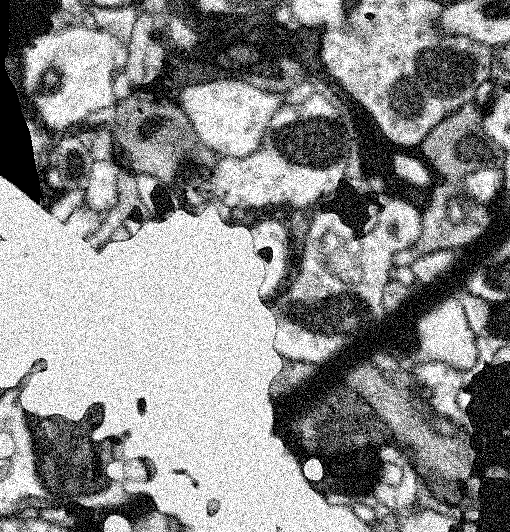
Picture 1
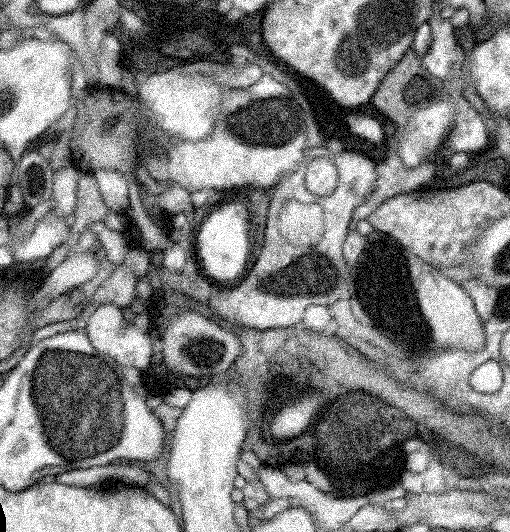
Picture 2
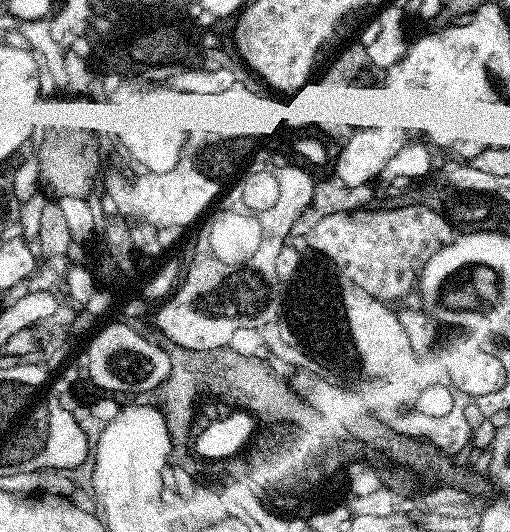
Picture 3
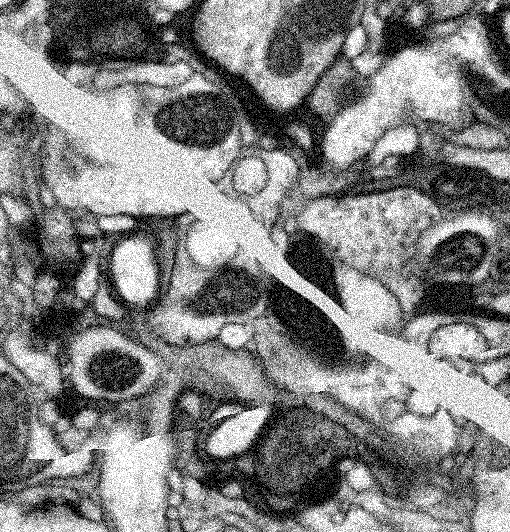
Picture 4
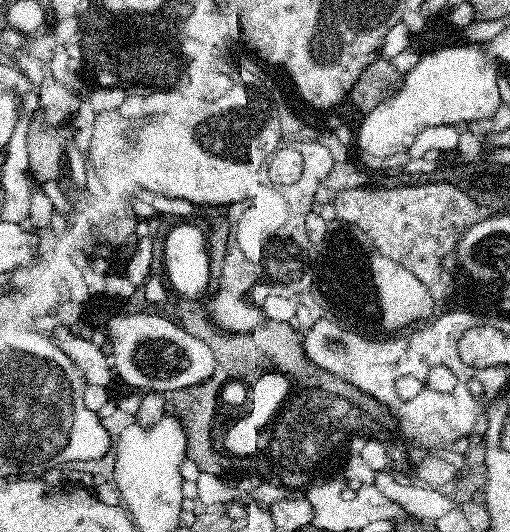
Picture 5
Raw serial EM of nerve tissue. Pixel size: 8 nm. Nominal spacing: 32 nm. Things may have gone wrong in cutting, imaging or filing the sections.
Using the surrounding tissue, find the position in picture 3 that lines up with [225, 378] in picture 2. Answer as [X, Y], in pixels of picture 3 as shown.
[152, 393]

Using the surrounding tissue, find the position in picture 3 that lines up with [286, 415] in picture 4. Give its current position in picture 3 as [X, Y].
[275, 430]

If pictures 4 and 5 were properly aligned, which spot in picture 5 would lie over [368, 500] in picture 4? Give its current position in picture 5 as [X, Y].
[381, 479]

